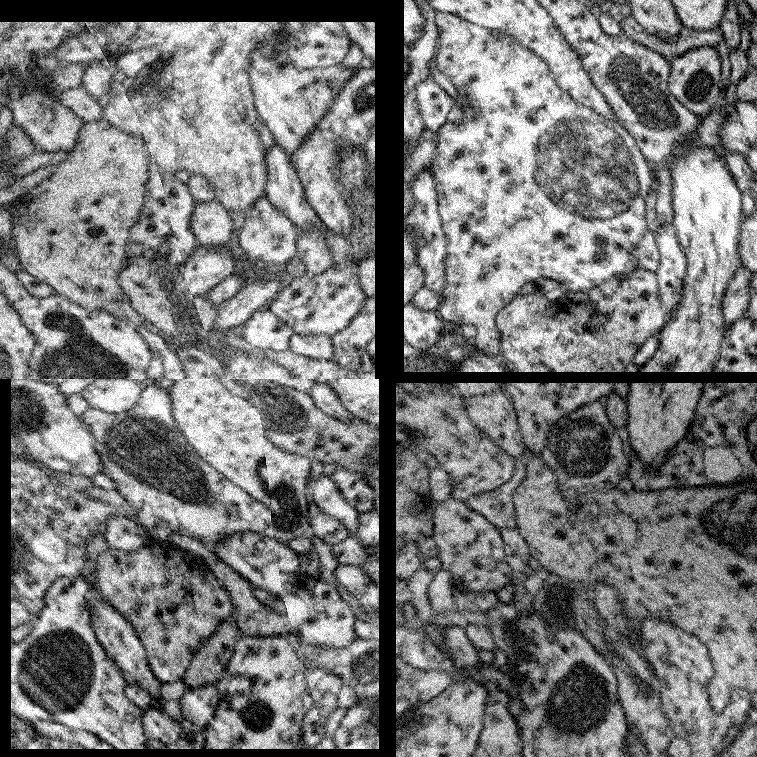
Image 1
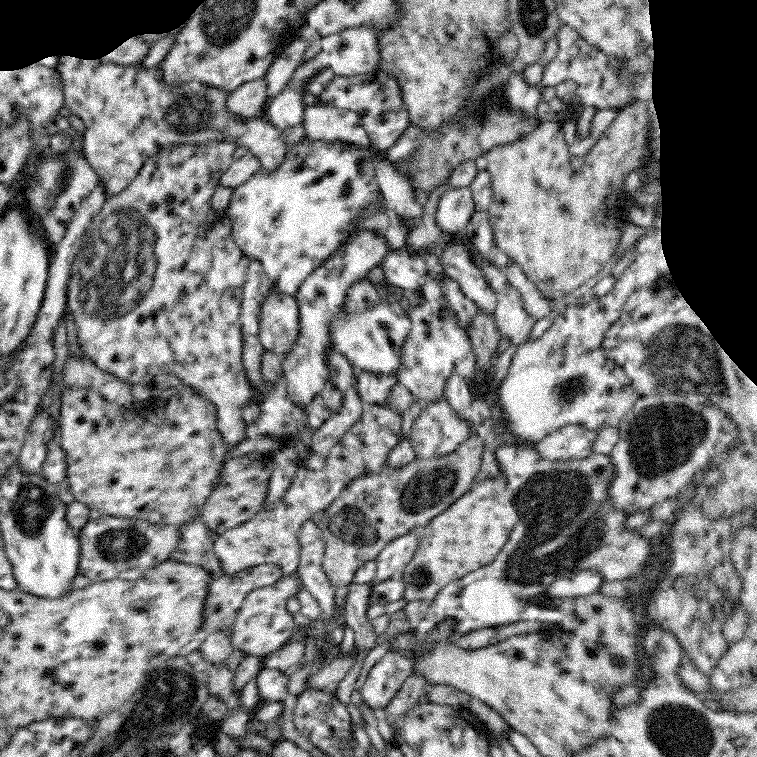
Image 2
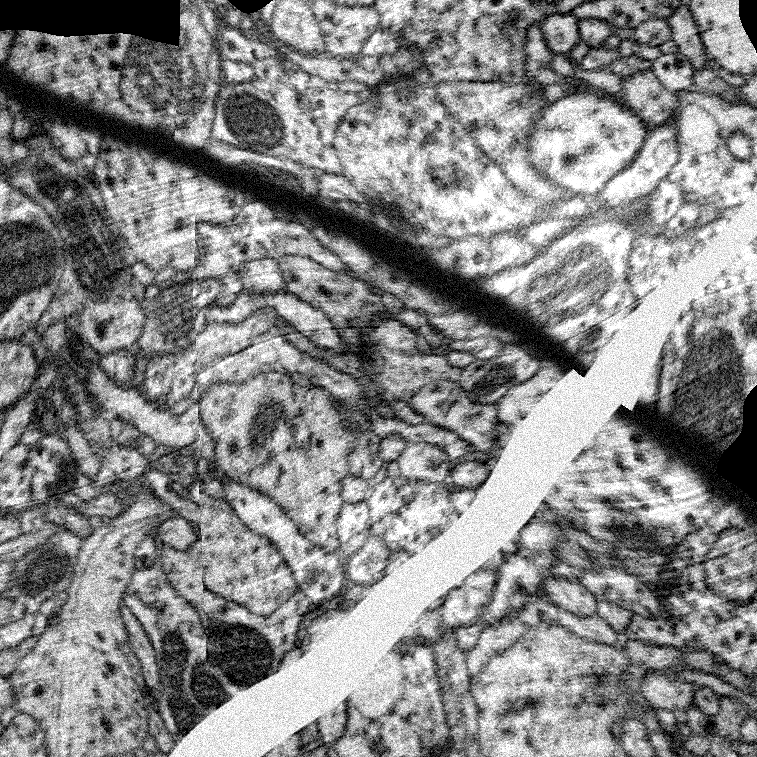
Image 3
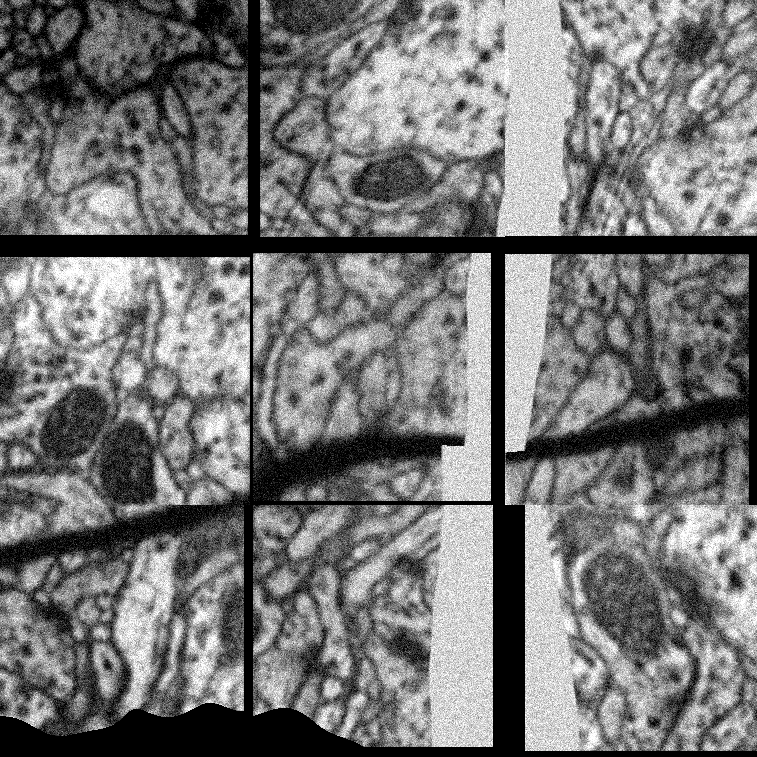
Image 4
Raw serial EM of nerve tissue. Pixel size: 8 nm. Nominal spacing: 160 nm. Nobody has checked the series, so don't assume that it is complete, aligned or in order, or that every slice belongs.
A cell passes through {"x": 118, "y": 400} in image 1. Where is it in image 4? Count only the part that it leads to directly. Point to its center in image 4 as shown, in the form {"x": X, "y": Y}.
{"x": 725, "y": 384}

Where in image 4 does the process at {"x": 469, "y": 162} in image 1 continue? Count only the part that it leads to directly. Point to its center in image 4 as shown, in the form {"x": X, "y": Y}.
{"x": 236, "y": 169}

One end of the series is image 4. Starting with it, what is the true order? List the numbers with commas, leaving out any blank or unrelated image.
4, 3, 2, 1

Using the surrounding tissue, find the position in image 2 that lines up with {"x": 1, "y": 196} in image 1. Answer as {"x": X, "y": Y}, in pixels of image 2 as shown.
{"x": 624, "y": 196}

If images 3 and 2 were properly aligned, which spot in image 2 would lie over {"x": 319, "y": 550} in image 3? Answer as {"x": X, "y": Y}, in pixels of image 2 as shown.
{"x": 460, "y": 474}

